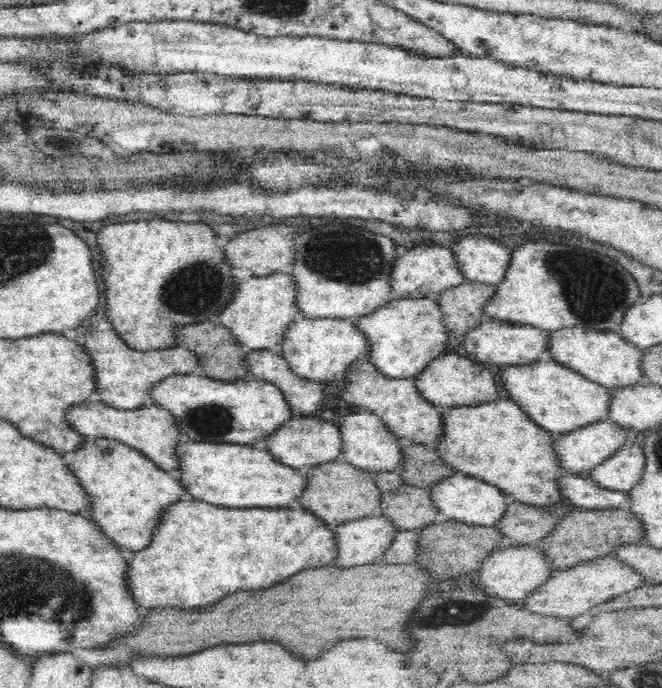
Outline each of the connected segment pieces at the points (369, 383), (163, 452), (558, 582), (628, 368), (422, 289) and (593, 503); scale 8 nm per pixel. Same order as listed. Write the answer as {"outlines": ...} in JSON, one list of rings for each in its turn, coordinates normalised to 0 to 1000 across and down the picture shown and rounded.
{"outlines":[[[[538,522],[523,535],[520,555],[524,555],[524,561],[514,573],[514,578],[526,587],[565,600],[607,642],[627,642],[656,650],[668,626],[666,602],[659,599],[656,589],[648,587],[628,570],[625,552],[627,548],[583,548],[557,523]]],[[[139,578],[104,592],[104,596],[97,600],[97,608],[106,621],[127,637],[157,635],[177,640],[211,656],[239,680],[251,686],[269,682],[272,670],[267,669],[266,648],[272,644],[267,640],[272,626],[263,618],[260,600],[249,593],[222,586],[218,592],[205,592],[204,596],[177,596],[175,592]]],[[[924,805],[884,813],[882,817],[873,817],[872,823],[855,828],[837,827],[823,843],[825,846],[816,846],[816,852],[795,869],[795,887],[837,898],[861,895],[858,900],[876,895],[894,881],[903,881],[906,875],[918,875],[921,869],[967,852],[971,844],[976,846],[973,839],[929,813]]],[[[878,474],[852,475],[828,483],[828,499],[826,509],[840,520],[840,526],[917,565],[952,561],[973,552],[967,538],[971,509],[950,501],[932,483],[899,477],[888,480]]],[[[622,358],[592,378],[592,392],[588,394],[588,426],[591,435],[639,433],[647,427],[665,427],[678,417],[702,411],[701,400],[692,391],[689,374],[681,358]]],[[[846,688],[840,703],[846,718],[876,740],[909,741],[920,737],[946,737],[949,718],[909,709],[885,690]]]]}

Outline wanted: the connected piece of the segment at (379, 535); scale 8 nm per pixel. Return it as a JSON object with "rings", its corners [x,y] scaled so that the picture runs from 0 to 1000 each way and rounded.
{"rings":[[[573,746],[550,753],[527,754],[502,767],[508,776],[508,820],[544,823],[574,815],[601,772],[586,751]]]}

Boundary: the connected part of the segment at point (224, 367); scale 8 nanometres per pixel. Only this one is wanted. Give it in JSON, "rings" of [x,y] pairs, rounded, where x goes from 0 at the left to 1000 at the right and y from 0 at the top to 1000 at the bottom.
{"rings":[[[323,462],[299,471],[269,474],[261,481],[261,488],[267,491],[267,503],[279,503],[296,513],[296,526],[305,532],[311,548],[331,554],[356,554],[376,548],[369,532],[370,507],[356,496],[347,478],[326,468]]]}

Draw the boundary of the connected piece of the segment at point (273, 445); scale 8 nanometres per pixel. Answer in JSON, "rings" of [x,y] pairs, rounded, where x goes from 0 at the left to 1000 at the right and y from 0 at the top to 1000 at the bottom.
{"rings":[[[443,603],[405,631],[393,644],[417,670],[452,685],[477,674],[514,667],[515,637],[508,613],[480,610],[477,605]]]}

